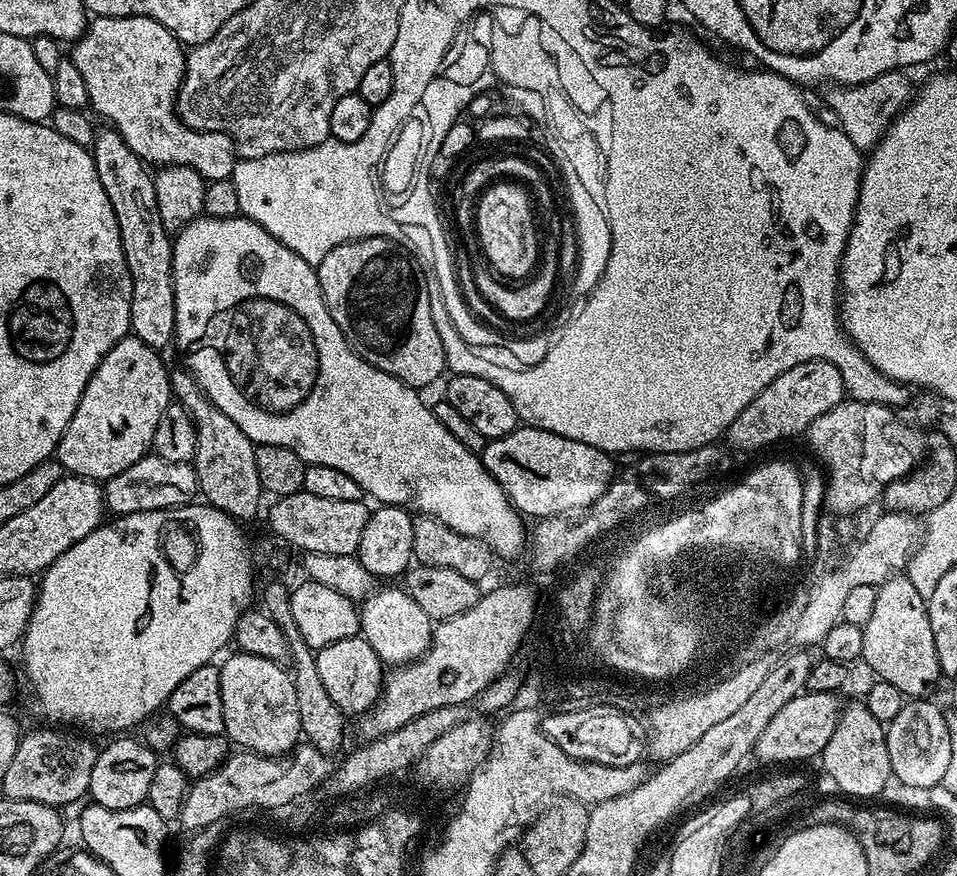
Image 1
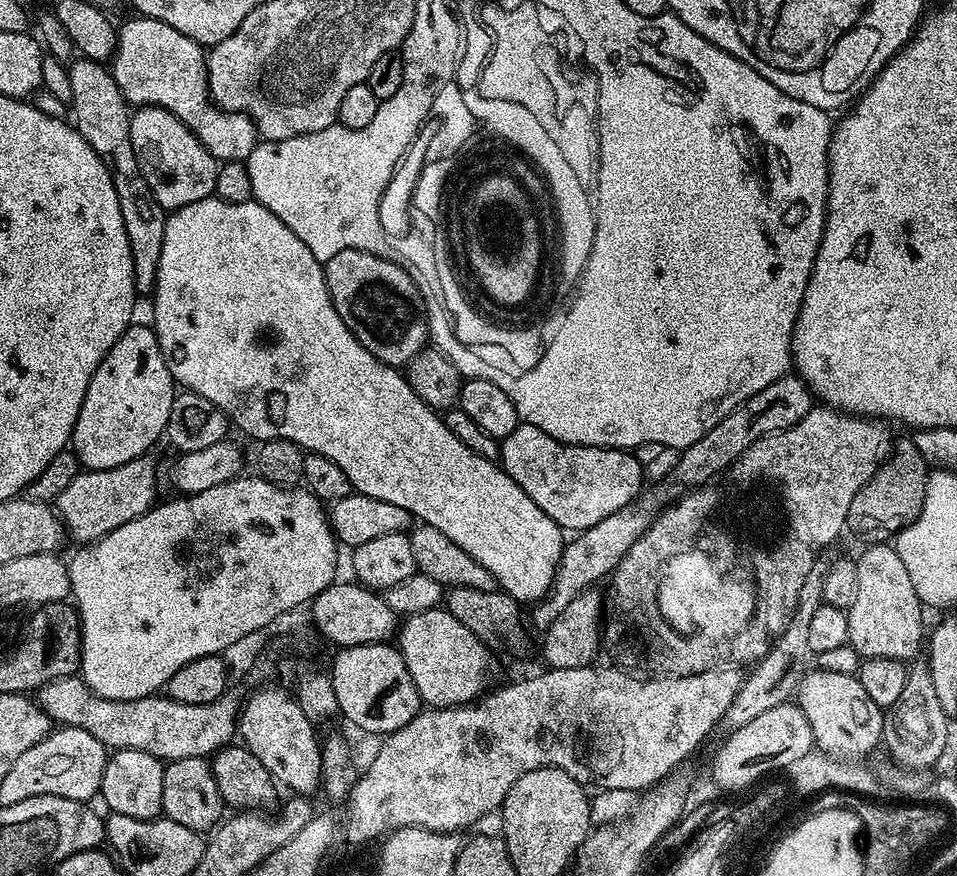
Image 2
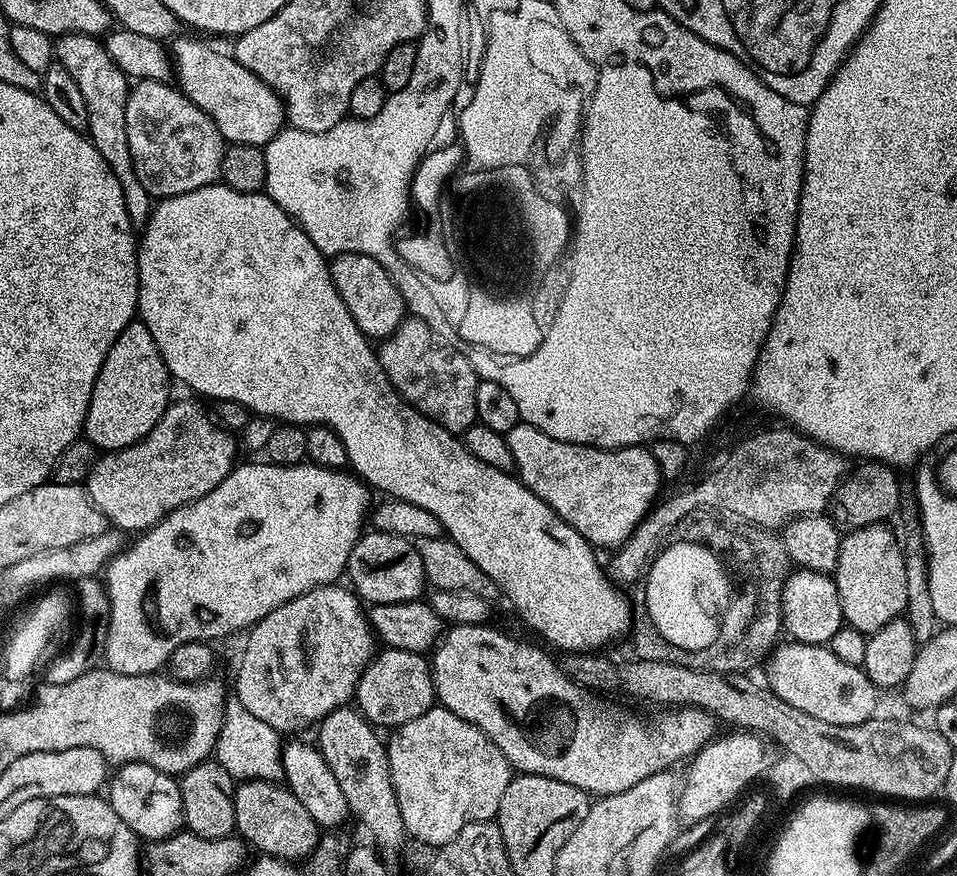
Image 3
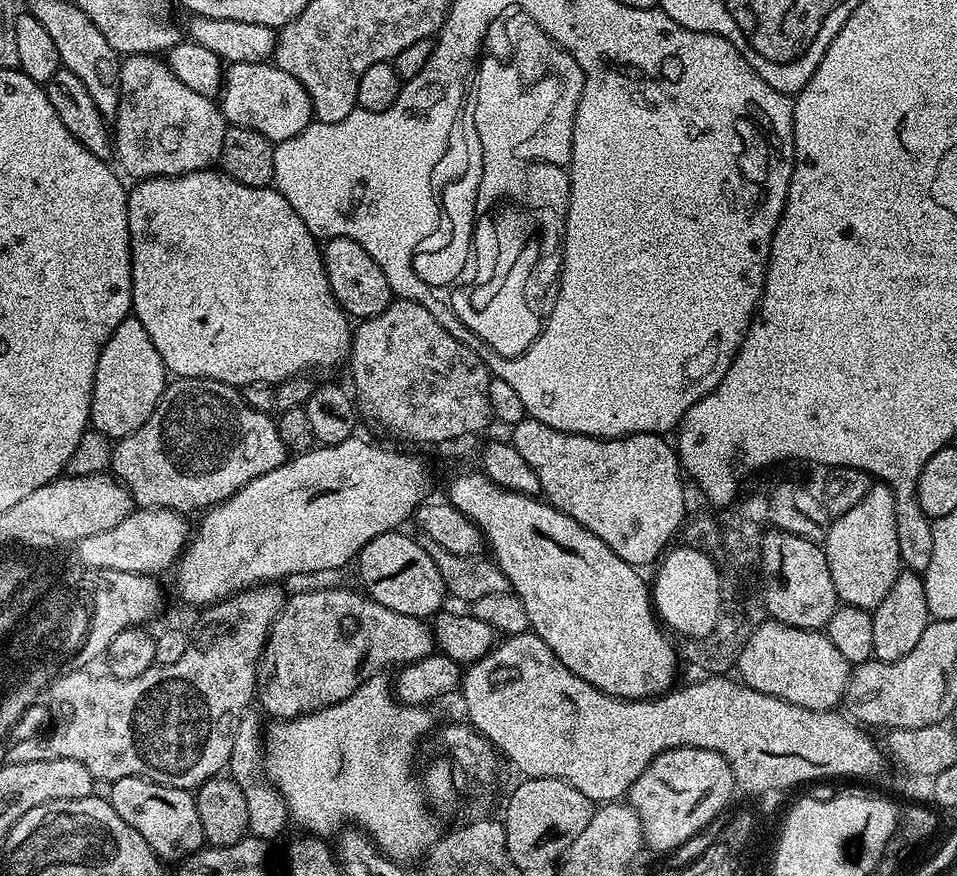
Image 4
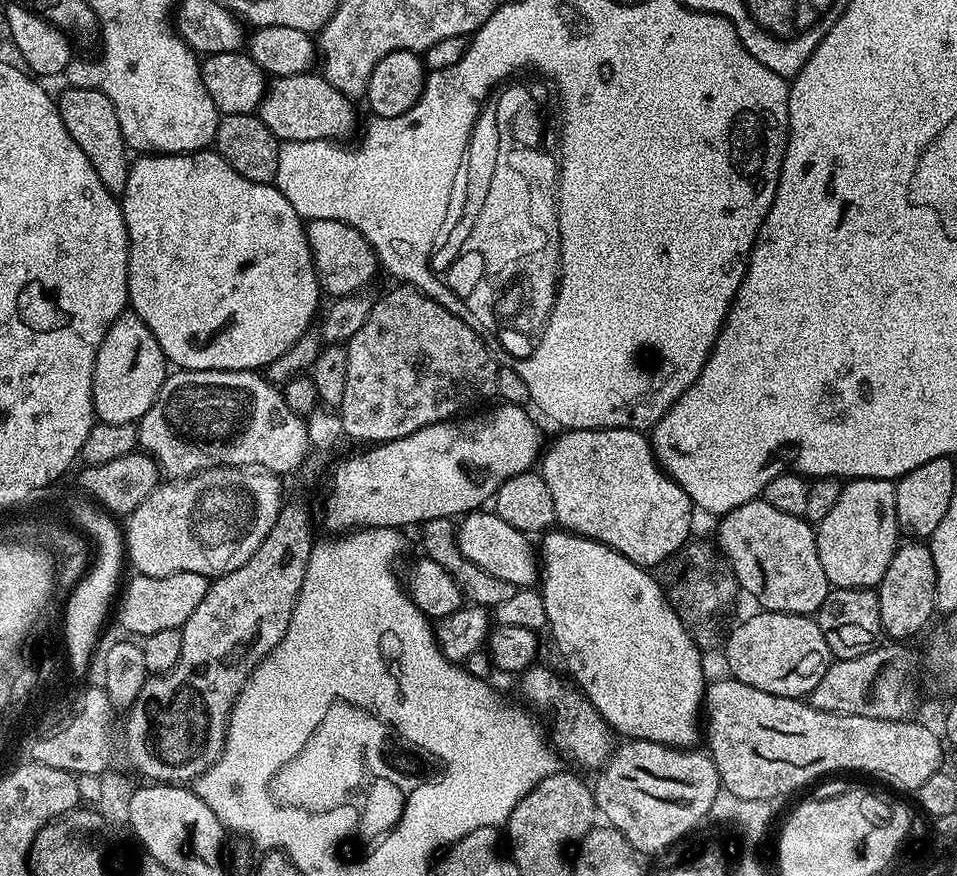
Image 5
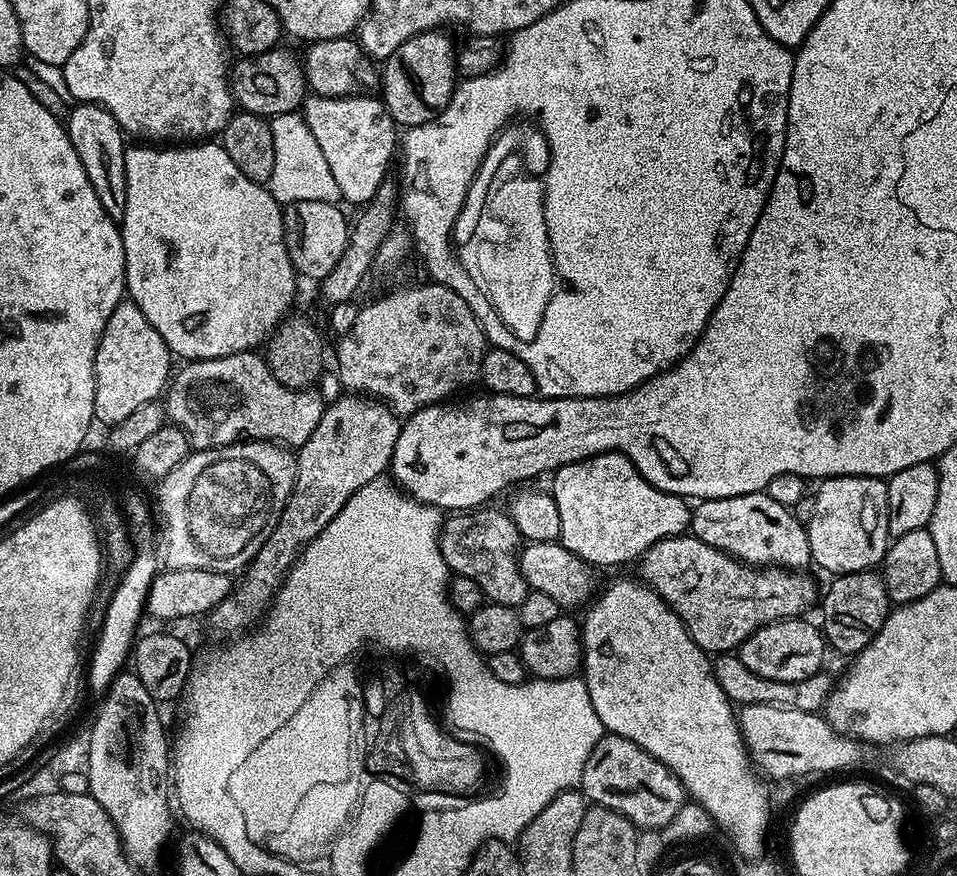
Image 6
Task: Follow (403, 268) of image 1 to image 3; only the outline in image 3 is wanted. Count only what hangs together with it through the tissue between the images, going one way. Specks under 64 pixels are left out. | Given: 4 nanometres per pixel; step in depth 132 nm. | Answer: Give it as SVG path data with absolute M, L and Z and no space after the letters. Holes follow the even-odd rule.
M343 252L331 257L330 267L332 281L346 302L346 310L358 322L358 326L369 338L383 338L394 334L394 330L406 318L404 299L398 286L390 278L390 274L374 258L357 252Z

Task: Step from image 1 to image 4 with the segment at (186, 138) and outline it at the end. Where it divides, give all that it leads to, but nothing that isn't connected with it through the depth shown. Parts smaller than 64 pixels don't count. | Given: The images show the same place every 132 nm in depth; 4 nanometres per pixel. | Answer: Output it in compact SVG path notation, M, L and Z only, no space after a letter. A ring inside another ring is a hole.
M272 62L228 64L222 76L218 107L229 125L253 128L273 142L294 138L294 134L298 134L314 120L312 103L302 82Z

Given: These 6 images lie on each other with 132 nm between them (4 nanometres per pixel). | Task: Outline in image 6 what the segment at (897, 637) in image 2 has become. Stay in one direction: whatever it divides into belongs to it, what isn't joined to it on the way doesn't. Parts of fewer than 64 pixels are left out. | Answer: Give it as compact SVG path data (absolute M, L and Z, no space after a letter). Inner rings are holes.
M829 476L819 481L820 489L811 497L814 502L814 514L806 525L808 537L810 538L810 550L812 551L812 564L815 567L825 568L836 576L845 576L851 572L867 572L883 565L884 556L888 553L890 537L888 535L888 481L879 476Z

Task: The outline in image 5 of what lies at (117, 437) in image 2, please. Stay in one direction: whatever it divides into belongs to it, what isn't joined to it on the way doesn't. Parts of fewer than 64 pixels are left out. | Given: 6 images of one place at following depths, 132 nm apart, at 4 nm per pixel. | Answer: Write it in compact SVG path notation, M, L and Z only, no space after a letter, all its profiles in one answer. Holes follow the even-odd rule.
M128 310L110 326L96 355L92 371L92 406L94 416L102 424L136 424L154 406L164 379L170 374L162 346L154 334Z

